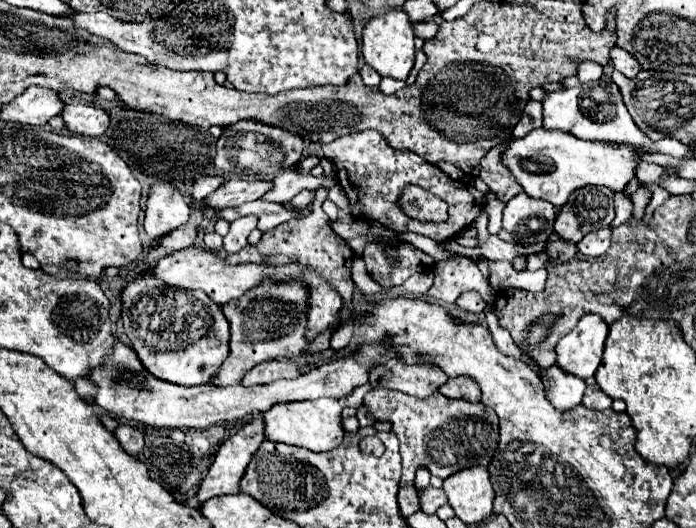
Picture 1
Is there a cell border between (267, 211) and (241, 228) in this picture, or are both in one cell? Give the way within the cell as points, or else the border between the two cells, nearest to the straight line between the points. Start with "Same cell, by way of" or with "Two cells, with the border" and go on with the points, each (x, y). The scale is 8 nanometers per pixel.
Two cells, with the border (229, 224), (231, 222), (234, 222), (237, 218), (242, 218), (243, 216), (248, 215), (255, 215), (256, 217), (258, 217), (258, 228)

